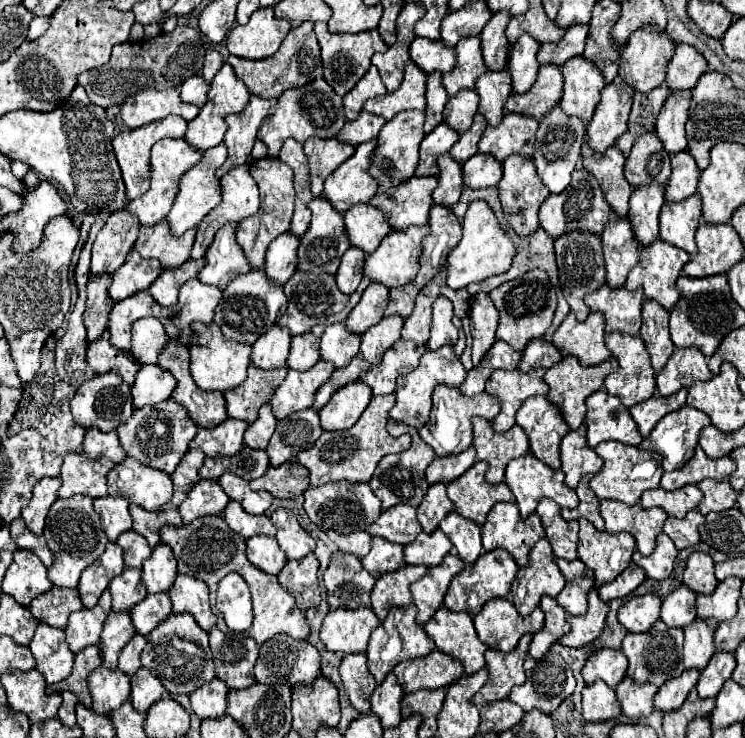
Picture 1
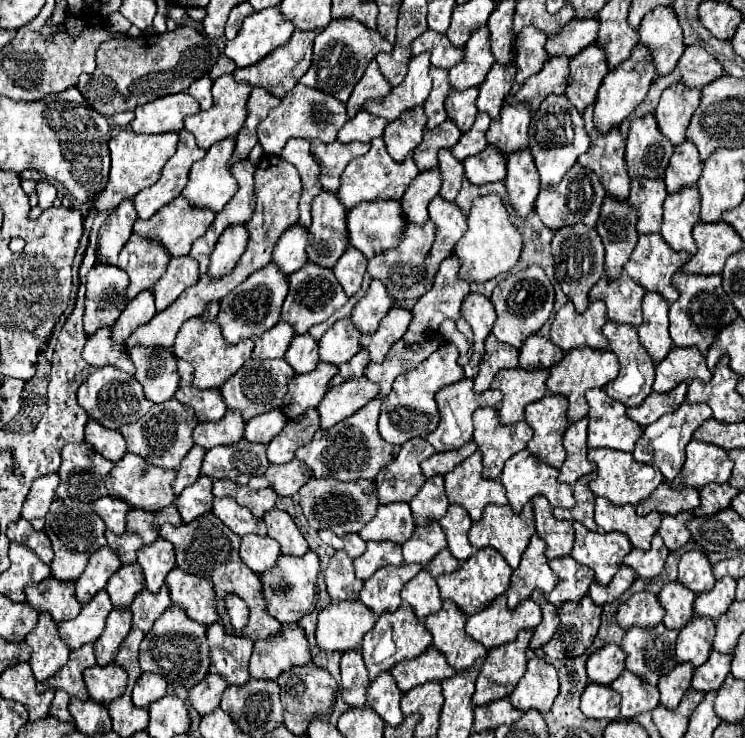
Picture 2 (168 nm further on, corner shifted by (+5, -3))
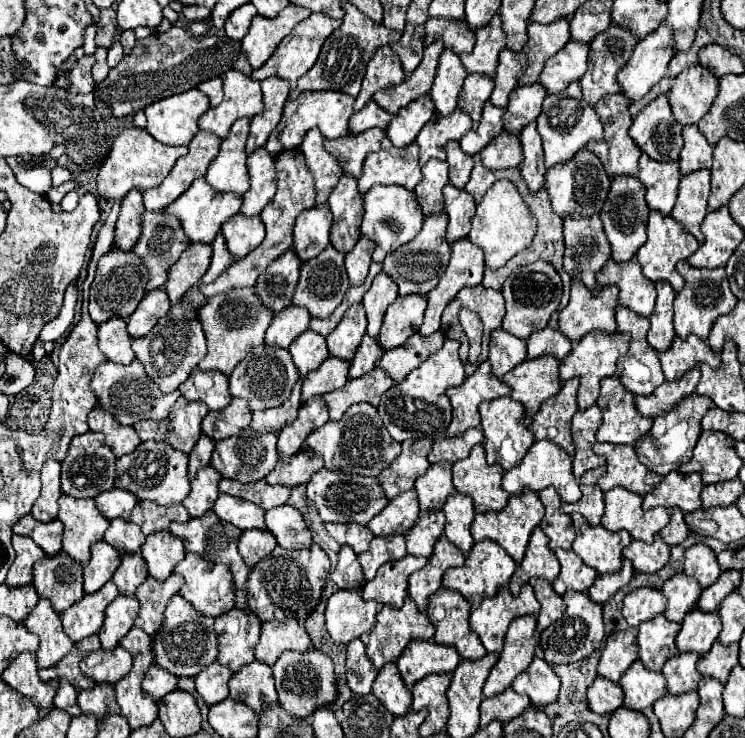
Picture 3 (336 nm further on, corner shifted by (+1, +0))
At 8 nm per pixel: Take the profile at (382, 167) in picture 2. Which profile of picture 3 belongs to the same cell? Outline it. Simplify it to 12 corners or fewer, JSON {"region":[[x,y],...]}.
{"region":[[388,137],[364,161],[358,189],[422,179],[418,143],[394,147]]}

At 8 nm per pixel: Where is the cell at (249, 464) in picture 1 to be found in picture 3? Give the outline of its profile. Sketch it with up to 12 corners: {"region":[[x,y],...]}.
{"region":[[276,433],[216,441],[210,465],[226,479],[260,481],[278,461]]}

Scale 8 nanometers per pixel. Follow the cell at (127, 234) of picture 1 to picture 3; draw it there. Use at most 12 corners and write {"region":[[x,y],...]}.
{"region":[[132,189],[122,199],[116,247],[130,251],[140,235],[142,193]]}

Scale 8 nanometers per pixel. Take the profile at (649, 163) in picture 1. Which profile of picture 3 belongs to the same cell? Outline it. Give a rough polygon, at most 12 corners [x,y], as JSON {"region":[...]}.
{"region":[[668,95],[648,103],[630,137],[654,161],[678,161],[682,125]]}

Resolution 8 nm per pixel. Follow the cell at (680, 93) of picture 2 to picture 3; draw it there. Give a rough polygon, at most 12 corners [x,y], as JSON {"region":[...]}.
{"region":[[692,65],[668,91],[678,123],[698,123],[718,95],[718,79]]}

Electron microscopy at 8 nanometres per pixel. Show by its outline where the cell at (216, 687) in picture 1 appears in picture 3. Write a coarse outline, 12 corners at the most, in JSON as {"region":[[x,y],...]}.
{"region":[[214,661],[196,675],[206,705],[228,697],[232,669]]}

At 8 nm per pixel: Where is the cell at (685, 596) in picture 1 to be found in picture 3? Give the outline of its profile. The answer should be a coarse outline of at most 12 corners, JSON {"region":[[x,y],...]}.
{"region":[[678,573],[662,585],[664,617],[682,623],[702,587]]}

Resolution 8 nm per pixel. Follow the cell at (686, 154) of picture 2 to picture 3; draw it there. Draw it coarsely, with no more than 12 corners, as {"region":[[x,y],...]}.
{"region":[[698,125],[684,127],[680,171],[712,167],[712,145]]}

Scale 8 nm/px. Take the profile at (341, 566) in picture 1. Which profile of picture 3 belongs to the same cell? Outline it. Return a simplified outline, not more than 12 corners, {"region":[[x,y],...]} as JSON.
{"region":[[342,545],[330,577],[338,589],[362,589],[366,581],[352,547]]}

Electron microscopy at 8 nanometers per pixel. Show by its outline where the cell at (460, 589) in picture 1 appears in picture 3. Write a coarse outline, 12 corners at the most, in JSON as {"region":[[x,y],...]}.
{"region":[[494,541],[474,543],[444,573],[476,609],[510,581],[514,559]]}

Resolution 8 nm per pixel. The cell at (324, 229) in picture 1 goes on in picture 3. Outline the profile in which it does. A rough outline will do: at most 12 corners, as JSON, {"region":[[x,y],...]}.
{"region":[[344,175],[330,193],[330,241],[348,253],[360,239],[364,197]]}

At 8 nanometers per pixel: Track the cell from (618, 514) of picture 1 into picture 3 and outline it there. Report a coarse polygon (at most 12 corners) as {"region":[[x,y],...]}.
{"region":[[606,493],[602,527],[652,543],[668,525],[664,507],[642,509],[642,495]]}

